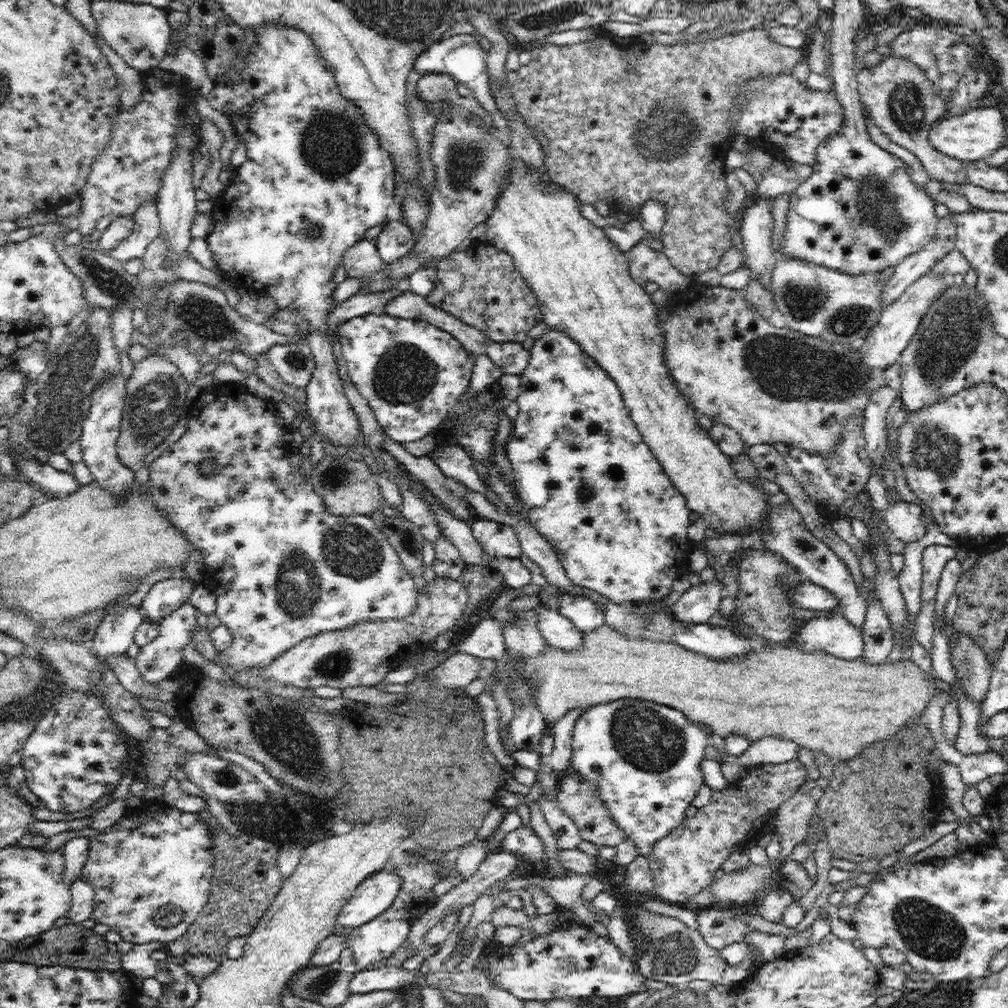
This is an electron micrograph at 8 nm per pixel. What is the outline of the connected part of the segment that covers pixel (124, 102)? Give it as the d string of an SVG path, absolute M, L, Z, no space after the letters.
M101 36L100 40L96 40L96 45L98 45L100 51L106 56L108 63L110 63L114 71L120 91L121 107L130 108L130 106L135 106L143 90L143 83L141 82L139 71L128 65L122 56L104 42L104 38Z

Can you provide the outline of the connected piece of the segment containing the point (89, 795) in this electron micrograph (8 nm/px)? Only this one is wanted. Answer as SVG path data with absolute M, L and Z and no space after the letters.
M75 691L62 695L60 700L55 699L51 710L37 722L35 730L21 750L21 765L25 770L30 792L40 798L51 811L80 812L95 804L108 794L123 776L127 754L124 745L126 734L118 734L117 727L118 725L107 714L104 705L96 699Z

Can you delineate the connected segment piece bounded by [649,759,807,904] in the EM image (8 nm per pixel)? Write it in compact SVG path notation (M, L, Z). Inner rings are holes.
M798 759L780 764L749 765L748 774L743 779L729 781L726 794L713 790L710 804L699 808L694 817L686 817L680 826L656 844L649 860L655 880L655 896L678 904L712 883L714 873L730 850L752 830L752 822L758 816L774 818L778 806L807 781L806 775L805 766Z

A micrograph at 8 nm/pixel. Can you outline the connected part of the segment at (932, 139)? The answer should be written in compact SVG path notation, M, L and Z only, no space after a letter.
M995 107L971 108L960 114L946 116L938 123L934 123L928 132L928 142L936 150L951 158L968 162L976 161L994 154L1002 146L1002 142L1006 140L1004 124L1003 115Z

